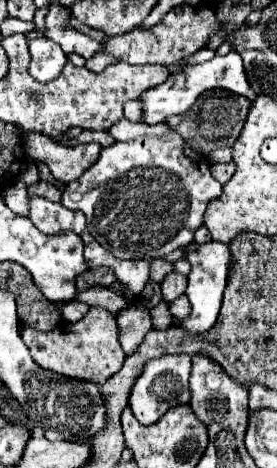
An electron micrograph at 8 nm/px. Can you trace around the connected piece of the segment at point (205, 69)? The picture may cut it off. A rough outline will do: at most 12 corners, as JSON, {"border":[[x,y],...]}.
{"border":[[239,52],[173,72],[141,94],[143,122],[183,114],[211,88],[249,100]]}

